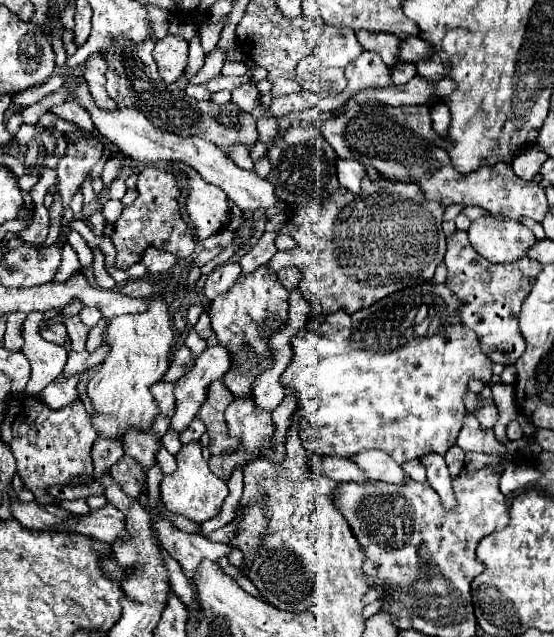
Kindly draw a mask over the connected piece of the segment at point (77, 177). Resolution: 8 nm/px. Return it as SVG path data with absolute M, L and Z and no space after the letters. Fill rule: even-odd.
M89 139L89 141L79 141L75 145L69 145L65 155L59 159L57 189L59 189L59 195L61 195L63 205L65 205L61 229L73 217L73 211L69 209L69 201L71 201L73 193L83 185L91 167L101 159L101 151L103 151L103 143Z

